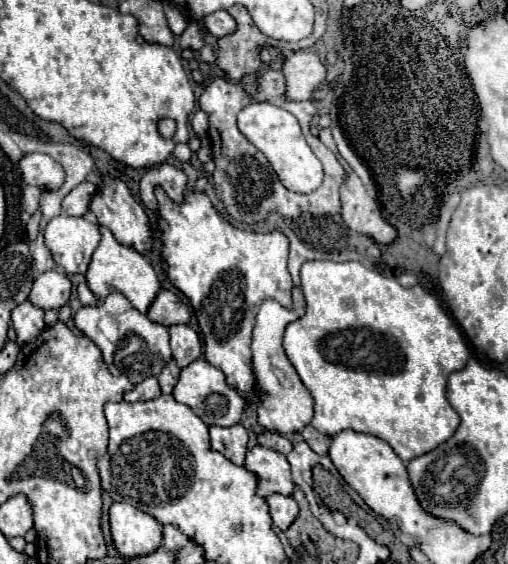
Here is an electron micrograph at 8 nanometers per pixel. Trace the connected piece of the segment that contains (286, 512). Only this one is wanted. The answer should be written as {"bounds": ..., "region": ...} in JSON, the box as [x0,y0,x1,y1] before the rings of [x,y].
{"bounds":[267,495,299,531],"region":[[[269,495],[267,497],[267,505],[269,505],[269,511],[271,511],[273,525],[279,527],[281,531],[285,531],[293,523],[293,519],[297,517],[297,513],[299,513],[297,503],[295,503],[293,497]]]}

